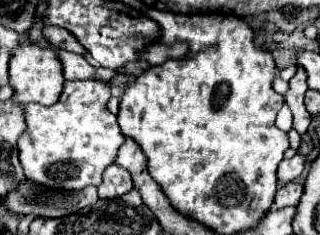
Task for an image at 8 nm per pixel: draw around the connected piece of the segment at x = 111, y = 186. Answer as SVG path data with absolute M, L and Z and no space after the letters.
M108 165L108 169L102 175L102 183L98 187L100 199L116 199L124 193L128 193L132 187L132 179L128 179L128 171L124 171L118 165Z

